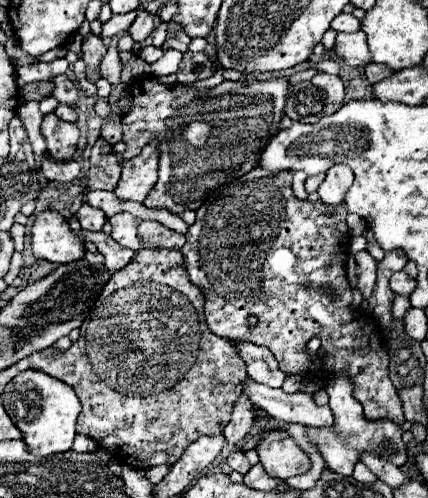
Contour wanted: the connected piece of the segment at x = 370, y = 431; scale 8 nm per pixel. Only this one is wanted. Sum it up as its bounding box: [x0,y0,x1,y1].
[306,376,408,477]

